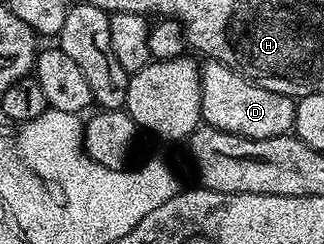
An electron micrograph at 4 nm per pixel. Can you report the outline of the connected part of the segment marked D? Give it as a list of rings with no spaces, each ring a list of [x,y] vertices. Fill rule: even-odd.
[[[208,61],[205,64],[200,67],[200,118],[207,126],[247,139],[269,139],[293,130],[296,122],[293,96],[262,89],[221,63]]]

